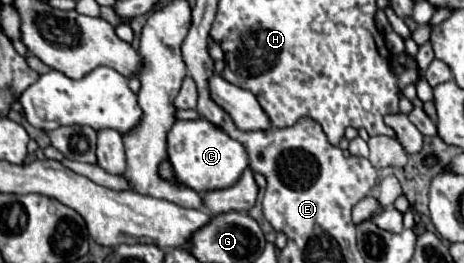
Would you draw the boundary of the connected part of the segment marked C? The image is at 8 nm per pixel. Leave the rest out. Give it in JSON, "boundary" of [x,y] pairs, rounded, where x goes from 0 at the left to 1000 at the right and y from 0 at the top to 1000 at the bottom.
{"boundary":[[[442,452],[381,460],[360,513],[360,582],[386,696],[394,696],[407,719],[420,719],[425,734],[498,711],[537,635],[537,597],[528,559],[519,559],[519,544],[485,513]]]}

